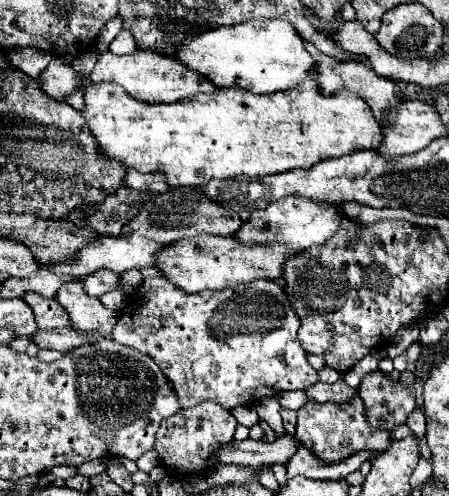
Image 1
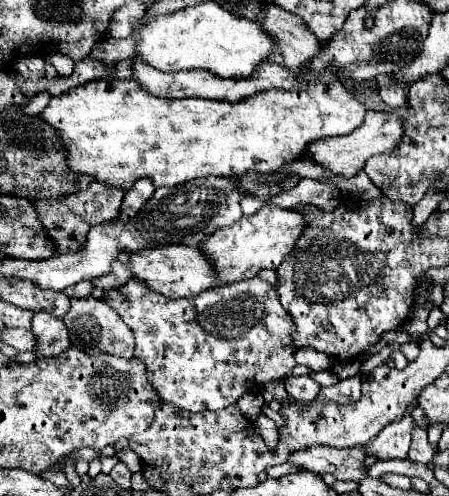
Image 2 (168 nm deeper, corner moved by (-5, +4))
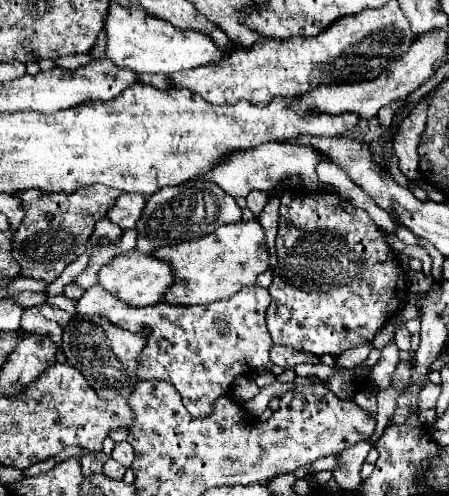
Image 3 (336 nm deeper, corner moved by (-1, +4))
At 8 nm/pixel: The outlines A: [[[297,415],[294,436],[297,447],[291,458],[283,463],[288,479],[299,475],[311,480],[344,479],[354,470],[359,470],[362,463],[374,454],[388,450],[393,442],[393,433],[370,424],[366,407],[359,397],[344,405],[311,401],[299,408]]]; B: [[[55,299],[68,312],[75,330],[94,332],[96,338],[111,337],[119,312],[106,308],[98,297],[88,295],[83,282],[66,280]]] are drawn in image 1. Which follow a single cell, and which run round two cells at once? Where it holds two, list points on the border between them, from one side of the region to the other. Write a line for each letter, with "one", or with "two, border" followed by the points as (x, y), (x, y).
A: two, border (297, 440), (318, 460), (326, 464), (345, 460), (362, 450), (373, 454)
B: one

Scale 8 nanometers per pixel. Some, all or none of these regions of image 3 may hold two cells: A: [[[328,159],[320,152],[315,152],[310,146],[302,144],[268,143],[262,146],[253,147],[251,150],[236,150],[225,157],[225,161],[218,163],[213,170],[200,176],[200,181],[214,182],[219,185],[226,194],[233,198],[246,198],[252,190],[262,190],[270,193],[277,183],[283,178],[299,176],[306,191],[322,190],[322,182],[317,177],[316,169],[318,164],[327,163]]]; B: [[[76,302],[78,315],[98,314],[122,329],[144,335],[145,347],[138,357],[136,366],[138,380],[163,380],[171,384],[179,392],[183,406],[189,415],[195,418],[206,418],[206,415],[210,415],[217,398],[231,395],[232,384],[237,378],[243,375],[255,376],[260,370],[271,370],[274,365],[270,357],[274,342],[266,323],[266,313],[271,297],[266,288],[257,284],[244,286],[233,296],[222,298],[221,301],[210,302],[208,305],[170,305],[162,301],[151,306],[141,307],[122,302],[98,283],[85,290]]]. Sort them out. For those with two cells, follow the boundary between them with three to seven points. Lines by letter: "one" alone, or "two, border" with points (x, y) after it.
A: one
B: one

